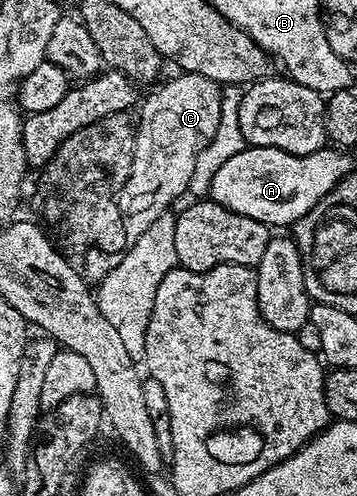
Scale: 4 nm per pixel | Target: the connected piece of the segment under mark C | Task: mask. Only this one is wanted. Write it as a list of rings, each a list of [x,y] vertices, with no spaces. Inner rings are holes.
[[[180,72],[178,76],[155,87],[160,89],[152,88],[147,102],[138,106],[133,167],[117,194],[121,227],[125,227],[129,243],[141,239],[171,204],[190,190],[197,155],[217,135],[221,123],[223,89],[219,82],[196,73]]]

